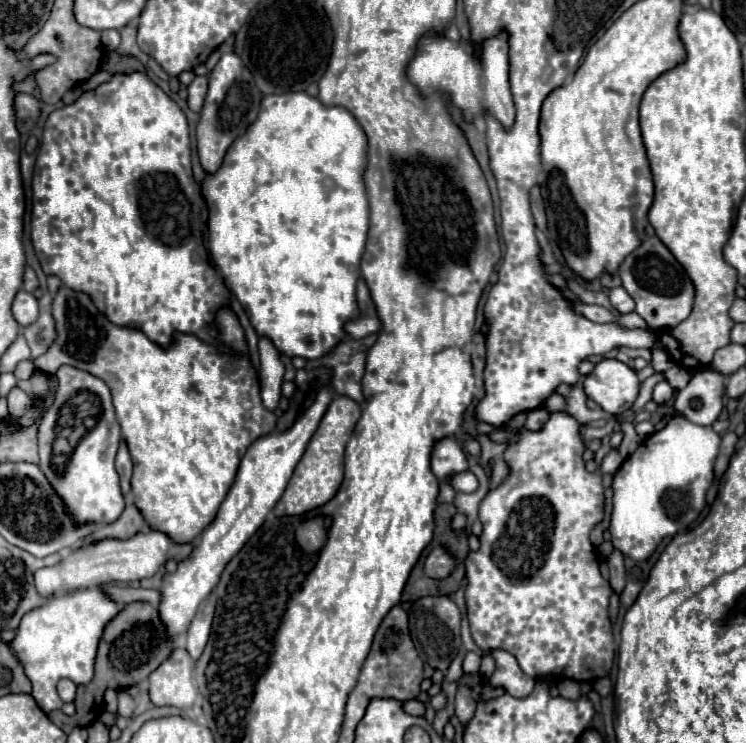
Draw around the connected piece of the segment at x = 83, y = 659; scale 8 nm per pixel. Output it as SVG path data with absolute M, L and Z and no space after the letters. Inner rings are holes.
M87 588L87 590L75 590L71 594L63 594L63 596L53 596L47 604L37 606L29 610L29 614L25 614L17 630L19 634L15 632L15 638L9 642L9 648L17 654L17 660L21 662L27 678L31 680L33 698L43 712L51 712L63 706L63 702L57 702L57 682L61 678L69 678L75 684L87 684L93 678L93 662L95 662L99 638L103 634L105 624L117 616L119 608L121 606L111 602L107 596L103 596L99 588Z

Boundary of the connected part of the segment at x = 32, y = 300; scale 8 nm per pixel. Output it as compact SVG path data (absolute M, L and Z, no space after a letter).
M19 290L13 300L13 316L21 328L37 320L37 298L25 290Z

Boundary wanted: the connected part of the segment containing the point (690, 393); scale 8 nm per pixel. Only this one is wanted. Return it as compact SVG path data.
M697 370L687 384L675 396L675 410L681 412L687 420L709 426L717 420L723 408L725 376L715 370Z

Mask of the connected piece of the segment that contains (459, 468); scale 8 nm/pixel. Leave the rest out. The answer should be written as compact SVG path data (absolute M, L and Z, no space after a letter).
M441 438L431 452L431 470L439 480L447 480L451 474L468 470L468 461L455 438Z

